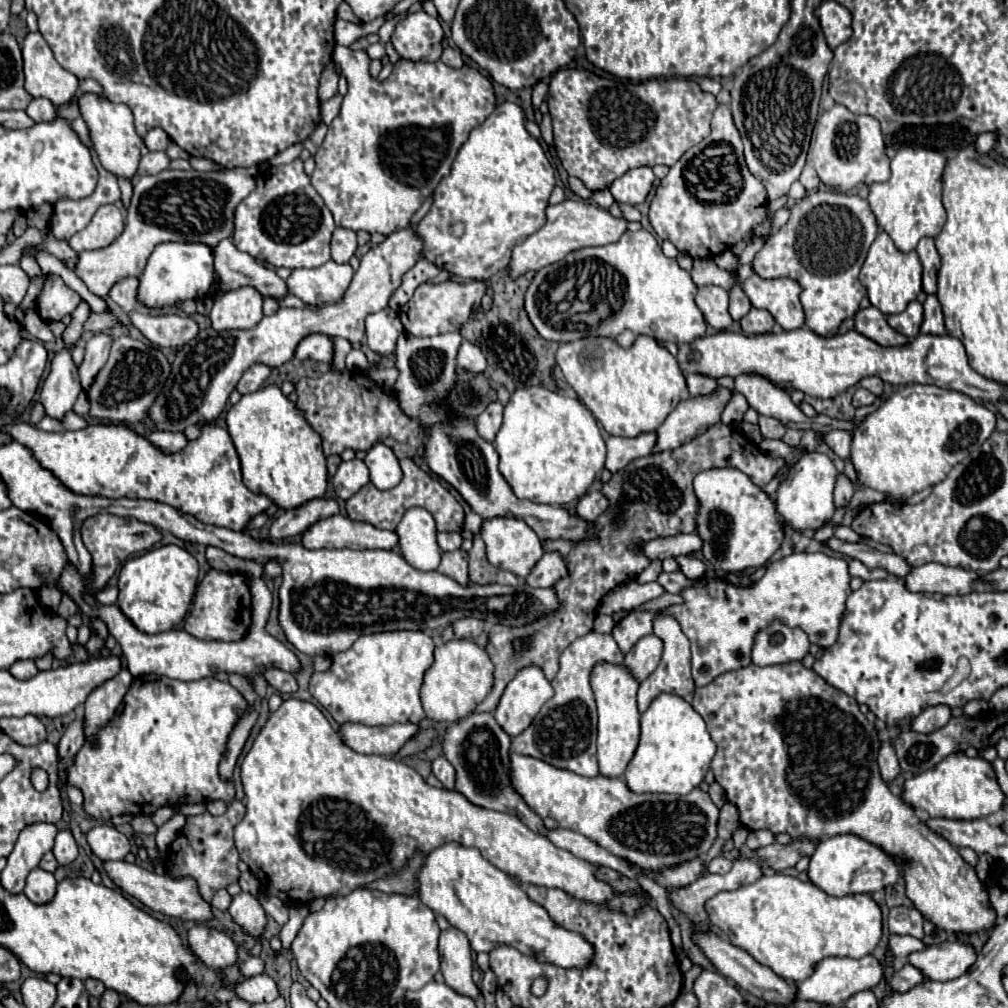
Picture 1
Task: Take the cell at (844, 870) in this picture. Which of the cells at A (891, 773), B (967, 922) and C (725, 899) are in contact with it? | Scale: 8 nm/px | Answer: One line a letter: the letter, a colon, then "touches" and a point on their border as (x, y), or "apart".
A: apart
B: touches (867, 842)
C: touches (838, 896)

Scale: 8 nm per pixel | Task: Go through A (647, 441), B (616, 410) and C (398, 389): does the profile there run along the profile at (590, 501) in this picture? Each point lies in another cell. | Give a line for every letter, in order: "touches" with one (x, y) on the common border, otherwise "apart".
A: apart
B: apart
C: touches (582, 518)

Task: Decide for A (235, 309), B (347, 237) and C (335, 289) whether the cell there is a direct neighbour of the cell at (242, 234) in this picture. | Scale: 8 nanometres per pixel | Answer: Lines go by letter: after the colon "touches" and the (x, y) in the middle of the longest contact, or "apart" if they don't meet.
A: apart
B: touches (330, 242)
C: touches (311, 267)

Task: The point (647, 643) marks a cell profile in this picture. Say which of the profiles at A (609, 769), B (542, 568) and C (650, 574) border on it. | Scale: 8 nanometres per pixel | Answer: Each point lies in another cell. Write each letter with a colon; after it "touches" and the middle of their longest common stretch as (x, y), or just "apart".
A: touches (630, 673)
B: apart
C: apart

